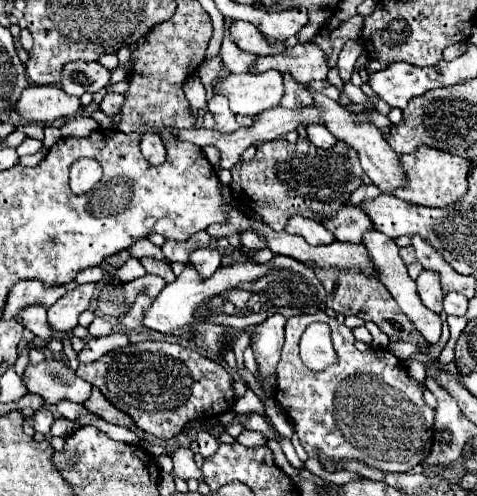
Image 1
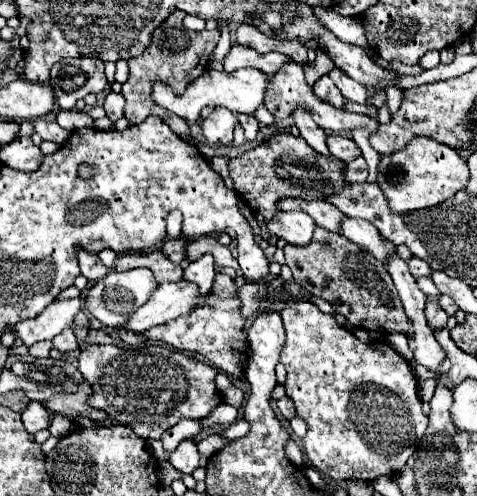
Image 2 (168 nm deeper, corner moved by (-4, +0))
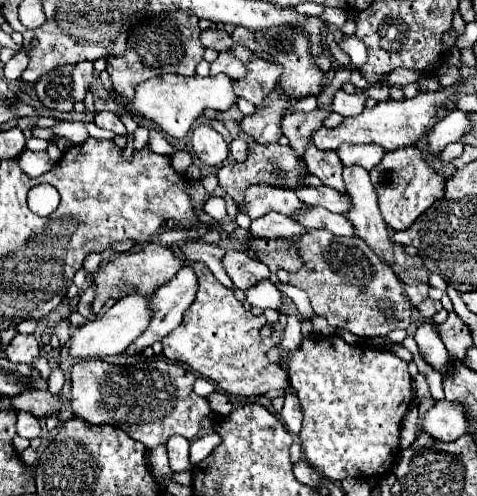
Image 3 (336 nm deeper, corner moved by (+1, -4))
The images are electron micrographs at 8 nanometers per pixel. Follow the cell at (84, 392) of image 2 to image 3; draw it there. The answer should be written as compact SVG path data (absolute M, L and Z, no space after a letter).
M30 390L30 392L20 392L18 396L12 396L12 408L14 410L24 410L32 412L36 418L44 418L52 412L60 410L60 398L54 398L48 390Z

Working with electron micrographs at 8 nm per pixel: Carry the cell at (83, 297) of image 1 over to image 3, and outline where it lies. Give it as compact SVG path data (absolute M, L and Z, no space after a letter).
M18 334L8 344L4 354L14 364L28 364L28 366L32 366L38 360L40 350L38 350L38 342L36 342L36 338L32 334Z

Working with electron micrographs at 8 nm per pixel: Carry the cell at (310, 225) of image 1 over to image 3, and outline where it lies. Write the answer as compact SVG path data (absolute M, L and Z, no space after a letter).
M270 212L262 218L252 220L250 224L250 234L256 238L296 238L302 234L302 226L294 222L290 216L282 216L278 212Z

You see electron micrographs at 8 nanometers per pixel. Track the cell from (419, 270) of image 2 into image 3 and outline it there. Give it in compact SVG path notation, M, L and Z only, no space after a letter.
M412 284L406 288L406 294L408 294L412 306L418 306L428 298L428 286L426 284Z

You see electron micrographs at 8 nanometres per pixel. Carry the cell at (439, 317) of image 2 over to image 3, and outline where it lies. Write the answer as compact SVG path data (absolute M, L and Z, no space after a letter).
M420 324L414 340L418 344L418 352L420 356L438 372L442 372L446 376L446 368L450 368L450 354L446 352L438 332L436 332L436 324Z

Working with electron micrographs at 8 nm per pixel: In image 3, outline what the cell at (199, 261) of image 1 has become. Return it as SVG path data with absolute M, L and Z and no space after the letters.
M182 268L168 284L160 286L154 292L154 316L146 332L142 332L142 336L138 336L138 340L134 340L124 350L124 354L128 356L142 354L142 350L148 348L152 342L170 334L182 322L184 310L190 308L190 304L194 302L196 288L198 278L192 268Z

